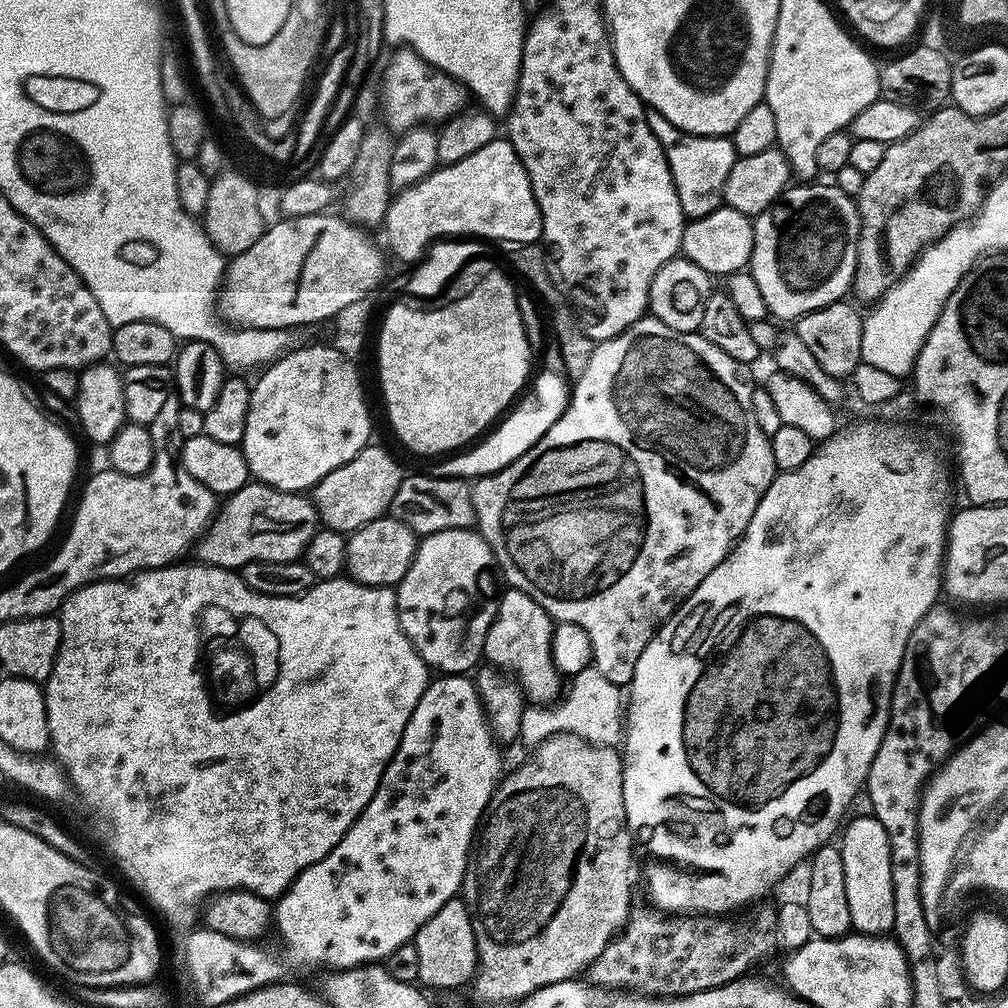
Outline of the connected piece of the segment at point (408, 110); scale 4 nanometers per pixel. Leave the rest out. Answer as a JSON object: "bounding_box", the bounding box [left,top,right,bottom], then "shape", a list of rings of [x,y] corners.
{"bounding_box":[380,46,470,134],"shape":[[[400,46],[393,52],[396,53],[385,66],[384,81],[380,84],[380,108],[384,111],[382,120],[393,133],[401,134],[412,128],[439,125],[469,107],[470,93],[464,85],[442,70],[430,66],[430,62],[423,60],[410,47]]]}

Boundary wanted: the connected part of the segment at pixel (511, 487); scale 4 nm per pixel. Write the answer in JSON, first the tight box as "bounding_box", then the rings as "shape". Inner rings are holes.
{"bounding_box":[471,314,778,685],"shape":[[[646,314],[634,322],[634,326],[622,330],[622,334],[597,343],[582,378],[571,385],[568,407],[538,443],[510,462],[510,466],[491,472],[489,476],[481,476],[471,485],[476,511],[475,527],[495,554],[503,579],[505,576],[511,587],[534,598],[534,602],[545,608],[553,621],[561,624],[574,622],[582,626],[582,630],[590,634],[592,663],[606,682],[631,685],[634,666],[638,666],[638,658],[642,658],[642,650],[646,650],[650,638],[654,638],[660,625],[676,613],[681,602],[699,586],[702,578],[726,559],[736,541],[744,535],[762,494],[766,494],[770,482],[778,474],[774,454],[770,450],[770,437],[762,434],[758,422],[754,422],[754,388],[748,385],[744,372],[742,365],[730,358],[726,350],[718,350],[714,342],[699,332],[670,330],[666,322]]]}

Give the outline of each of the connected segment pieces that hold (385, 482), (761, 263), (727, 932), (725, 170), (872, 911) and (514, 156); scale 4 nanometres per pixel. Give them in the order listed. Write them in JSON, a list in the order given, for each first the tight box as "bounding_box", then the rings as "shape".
[{"bounding_box":[310,446,404,534],"shape":[[[369,446],[362,449],[348,464],[338,470],[330,470],[330,474],[326,474],[326,478],[322,478],[311,489],[310,499],[323,527],[351,534],[391,509],[394,494],[398,494],[398,486],[404,477],[399,462],[386,449]]]},{"bounding_box":[750,182,860,322],"shape":[[[800,182],[795,185],[797,188],[789,187],[780,199],[754,218],[754,250],[750,271],[754,282],[758,282],[758,290],[762,290],[762,298],[766,298],[769,313],[777,321],[795,322],[808,312],[843,301],[852,286],[860,237],[860,215],[856,202],[835,183],[820,183]]]},{"bounding_box":[586,906,776,996],"shape":[[[645,906],[631,913],[624,921],[624,927],[616,937],[598,954],[598,958],[588,967],[586,976],[591,983],[613,990],[640,992],[644,996],[685,996],[698,990],[710,990],[731,980],[751,973],[759,960],[767,958],[776,948],[775,907],[757,907],[752,920],[743,924],[736,918],[724,916],[697,916],[695,914],[669,914],[651,906]]]},{"bounding_box":[646,110,738,220],"shape":[[[651,110],[646,111],[646,122],[650,122],[650,130],[654,130],[654,138],[658,138],[666,154],[685,217],[697,220],[706,214],[714,214],[714,210],[724,204],[726,178],[730,178],[730,170],[738,158],[731,139],[726,136],[692,136],[674,127],[662,114]]]},{"bounding_box":[838,814,894,936],"shape":[[[856,814],[851,818],[852,821],[849,819],[843,825],[842,835],[839,837],[841,840],[838,840],[842,854],[842,870],[846,870],[846,902],[850,906],[850,922],[861,936],[886,936],[894,926],[894,886],[890,883],[890,838],[886,830],[882,830],[882,822],[878,822],[876,816]]]},{"bounding_box":[382,138,542,266],"shape":[[[497,138],[491,140],[486,146],[482,146],[482,150],[474,150],[474,154],[470,154],[470,158],[462,158],[462,162],[457,164],[445,164],[443,165],[442,171],[435,170],[429,173],[428,176],[422,178],[414,185],[410,185],[409,188],[404,188],[397,191],[395,195],[389,199],[388,209],[384,215],[384,223],[382,225],[382,231],[384,236],[388,239],[387,251],[397,256],[402,263],[408,264],[408,266],[415,265],[417,261],[424,256],[426,249],[433,242],[439,241],[441,238],[483,238],[485,241],[488,240],[509,240],[509,245],[519,246],[522,244],[534,244],[541,239],[542,229],[540,227],[540,211],[536,205],[536,199],[532,193],[532,187],[530,186],[530,178],[526,174],[526,170],[522,166],[522,162],[518,158],[518,154],[514,150],[514,146],[507,138]]]}]

